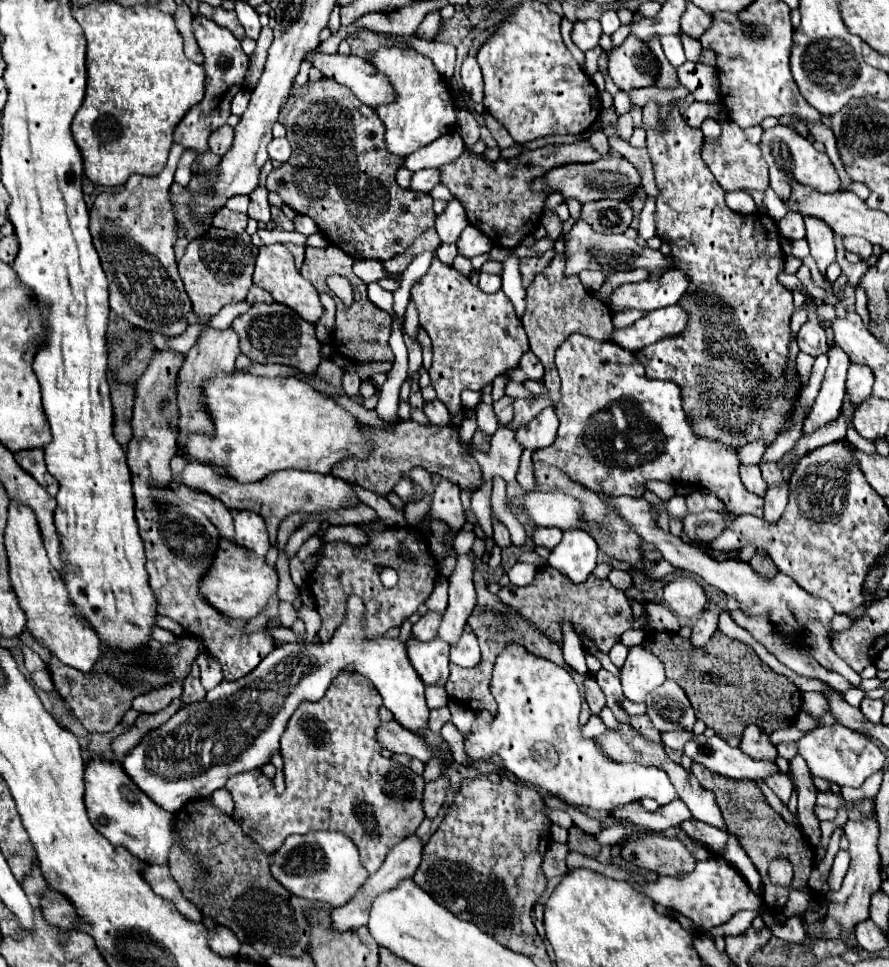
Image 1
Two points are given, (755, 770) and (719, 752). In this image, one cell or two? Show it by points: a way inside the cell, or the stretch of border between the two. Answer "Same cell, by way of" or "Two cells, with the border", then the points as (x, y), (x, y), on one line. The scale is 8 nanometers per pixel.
Same cell, by way of (733, 766)

